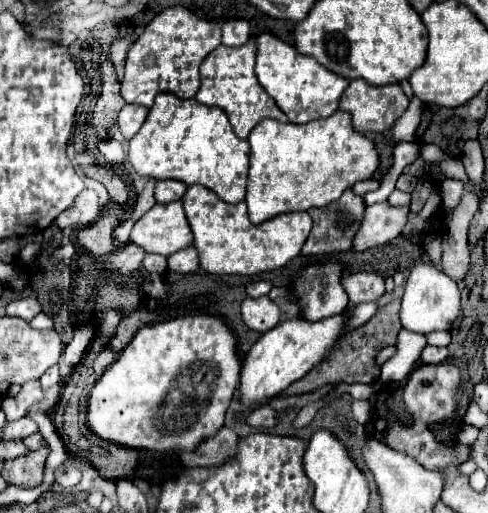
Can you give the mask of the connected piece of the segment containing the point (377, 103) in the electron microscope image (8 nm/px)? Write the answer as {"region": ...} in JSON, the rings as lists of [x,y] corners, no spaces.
{"region":[[[357,78],[357,80],[351,80],[349,88],[341,96],[339,110],[349,112],[353,116],[353,128],[357,128],[359,132],[387,132],[401,118],[407,106],[409,106],[409,98],[405,96],[399,84],[369,86],[363,78]]]}

